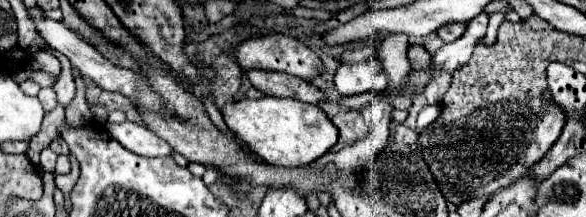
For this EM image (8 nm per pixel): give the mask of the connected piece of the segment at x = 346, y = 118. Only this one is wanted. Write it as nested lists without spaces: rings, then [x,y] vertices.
[[[347,110],[347,112],[339,112],[337,116],[331,118],[331,122],[339,128],[339,140],[337,144],[331,148],[331,152],[339,152],[341,148],[361,140],[367,136],[369,126],[363,120],[363,114],[359,110]]]

